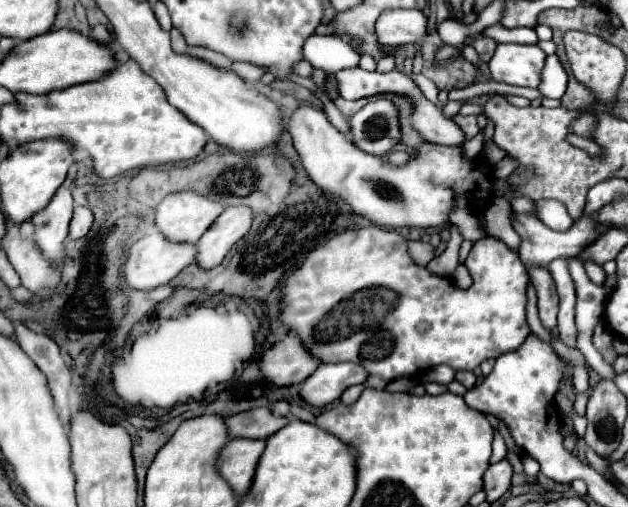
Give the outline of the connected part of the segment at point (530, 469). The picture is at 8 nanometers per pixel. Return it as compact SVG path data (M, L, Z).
M525 454L521 458L523 464L524 473L530 477L536 477L540 471L539 463L531 458L529 455Z

